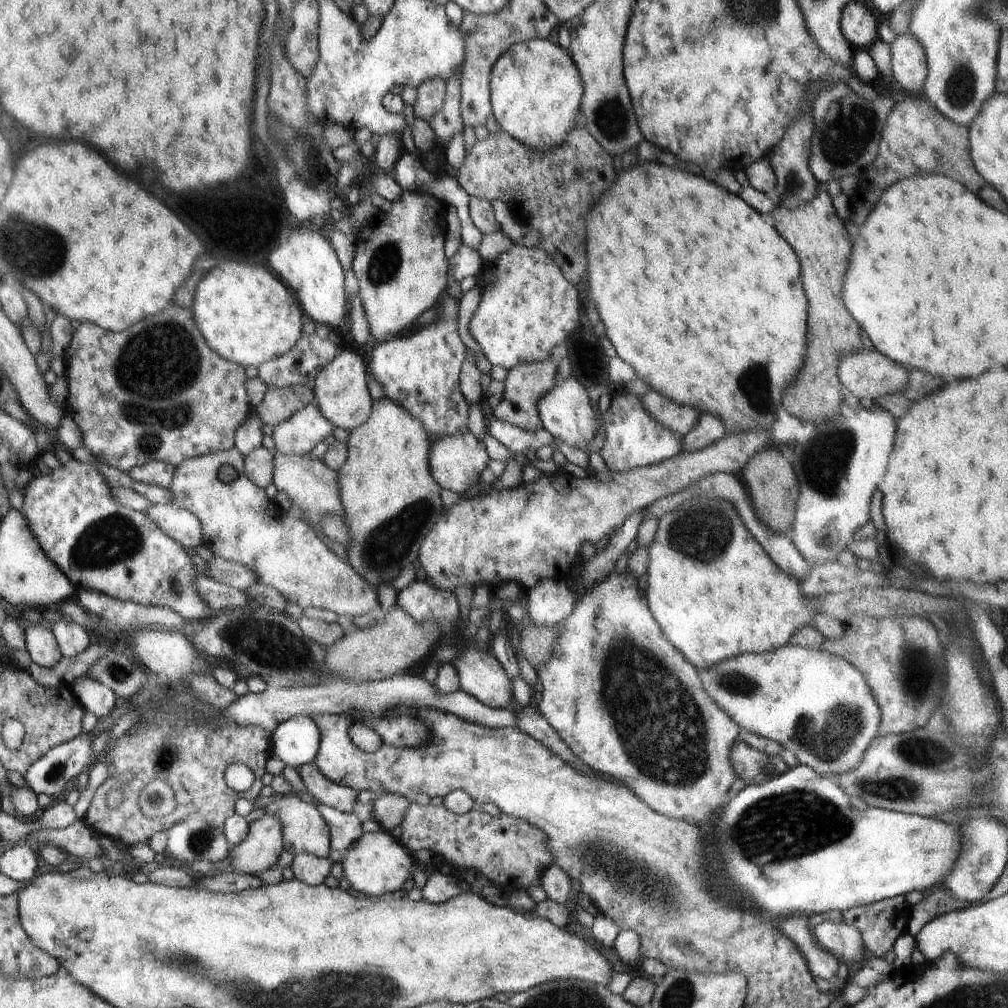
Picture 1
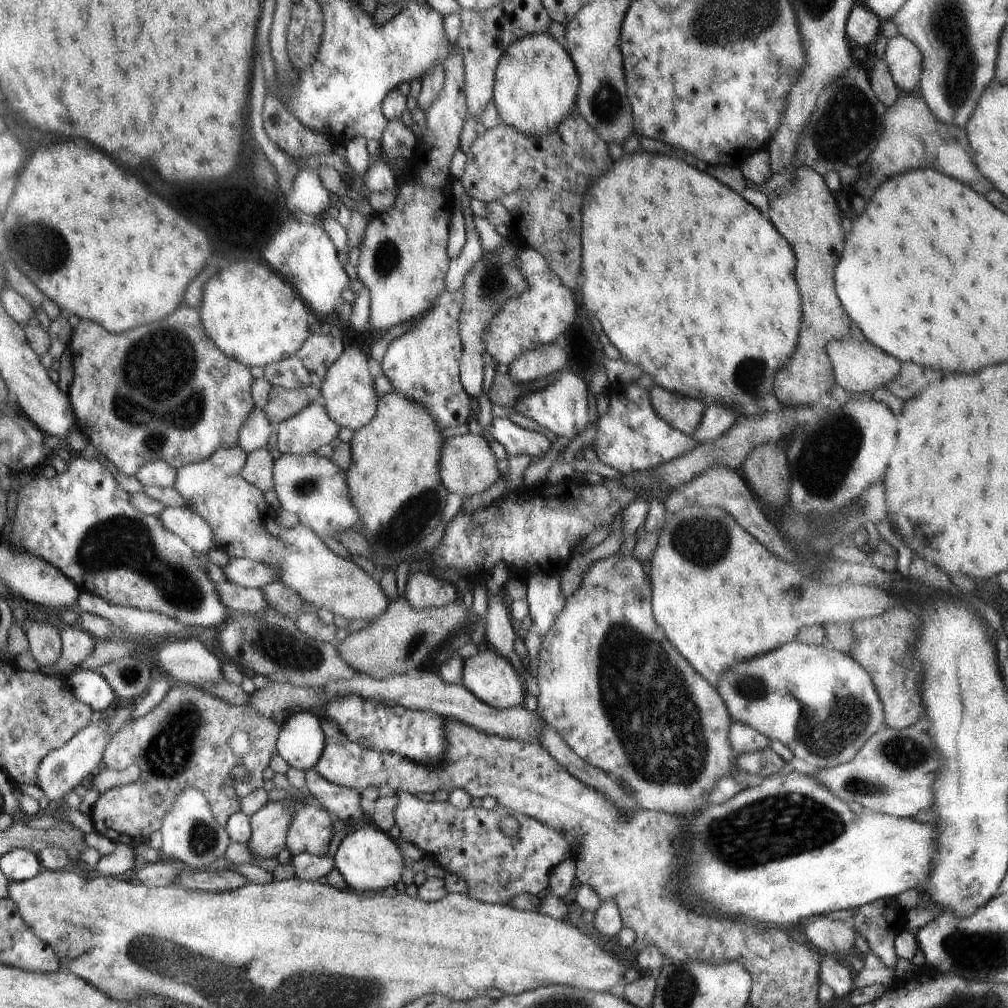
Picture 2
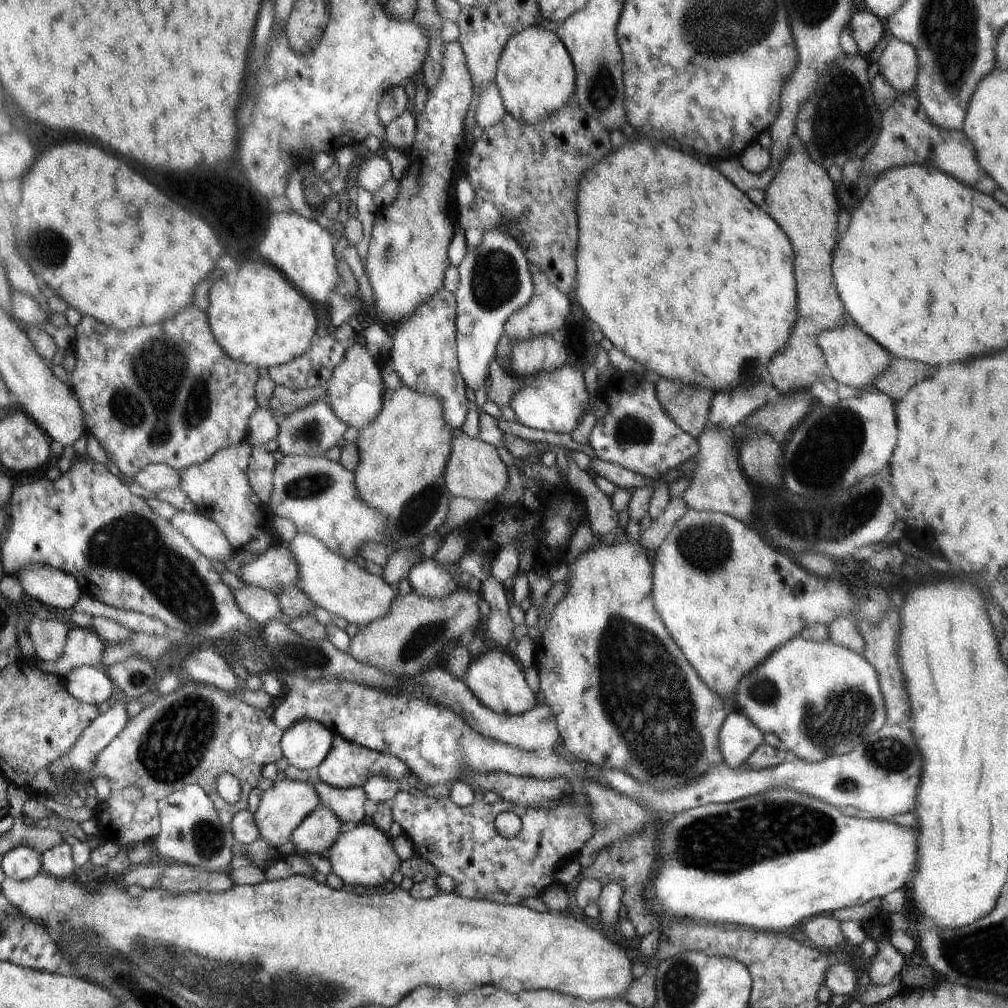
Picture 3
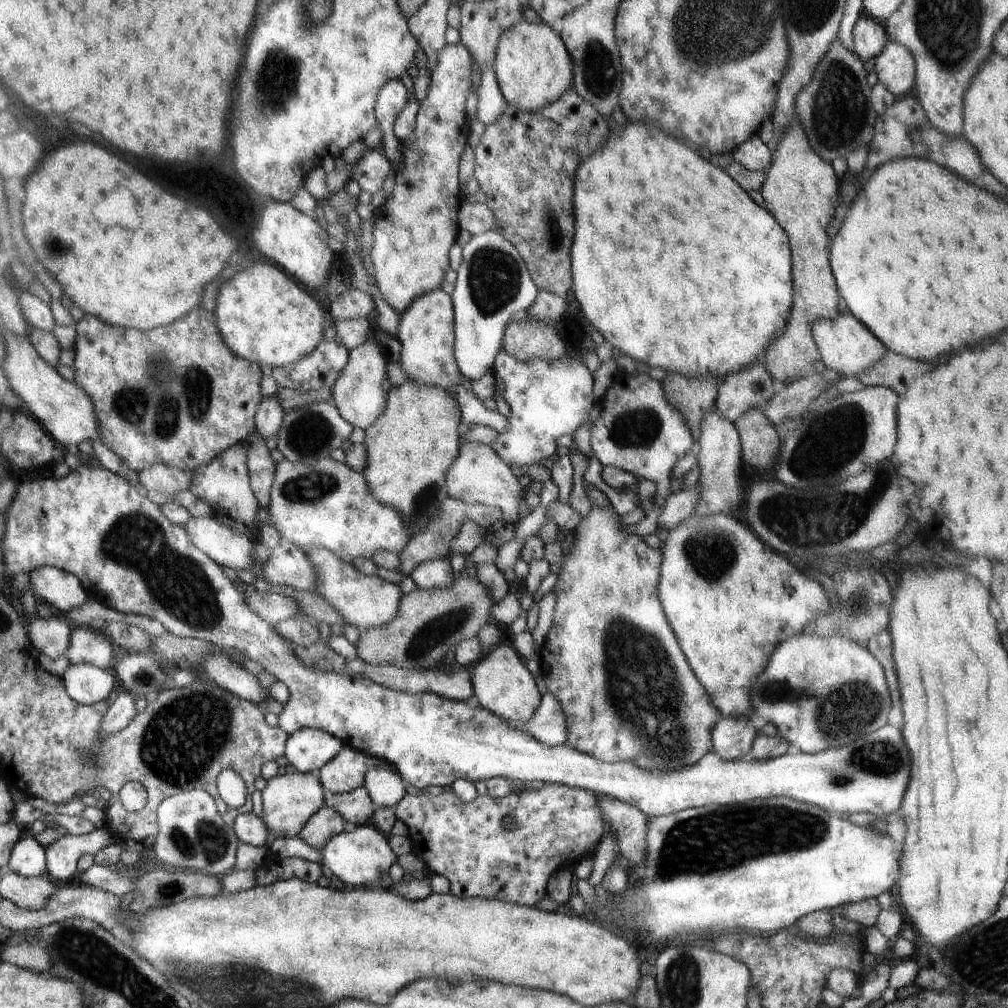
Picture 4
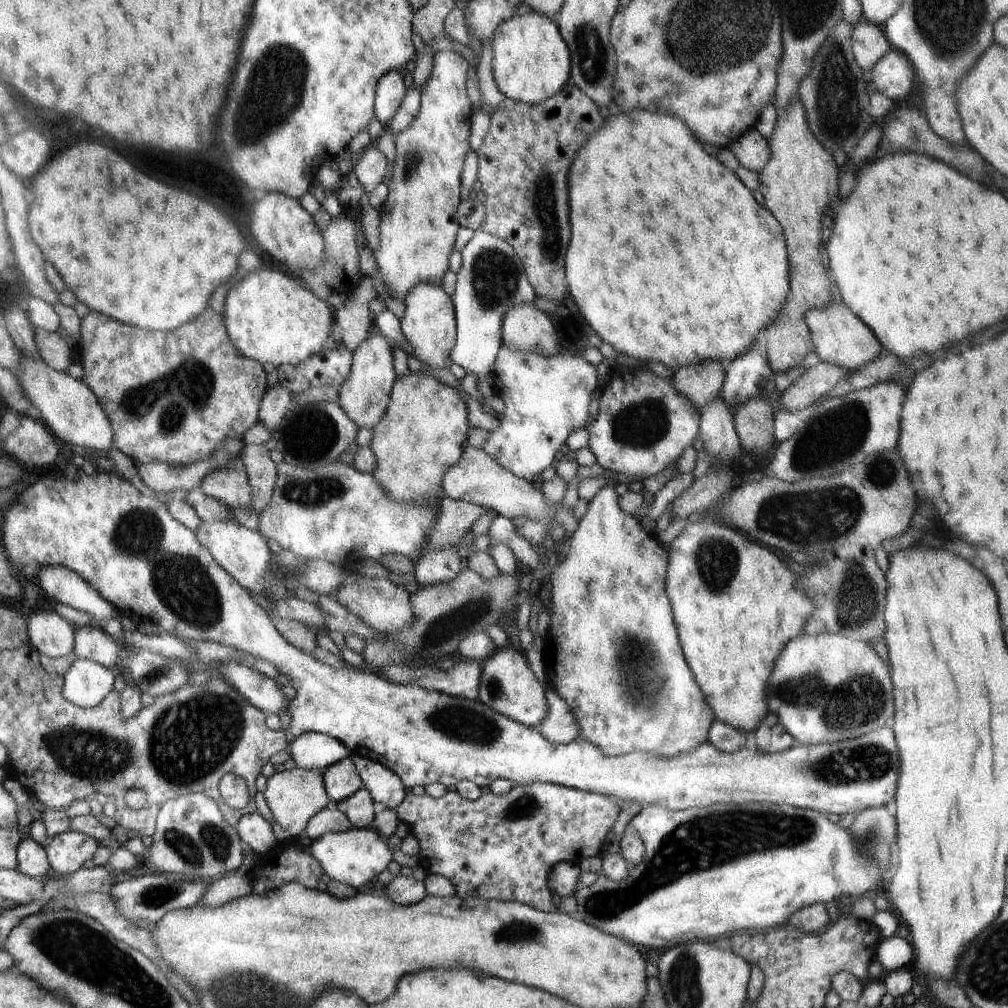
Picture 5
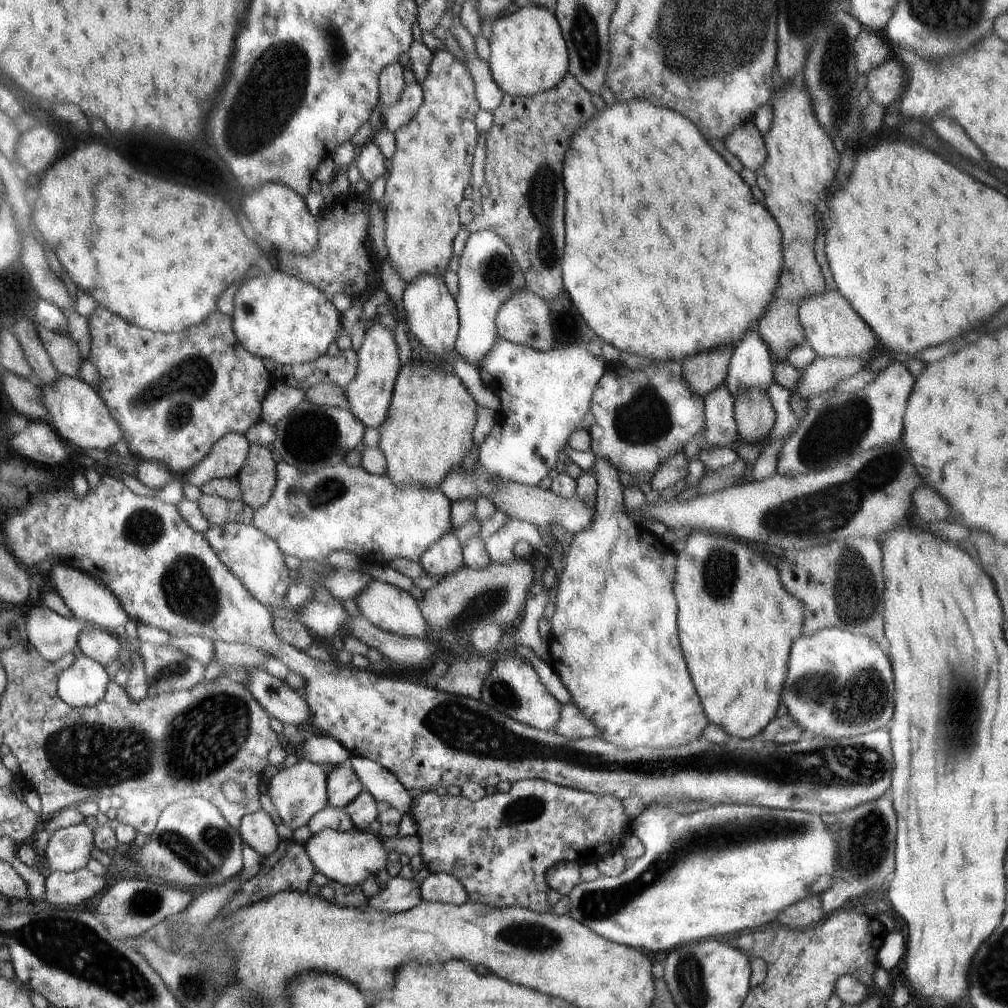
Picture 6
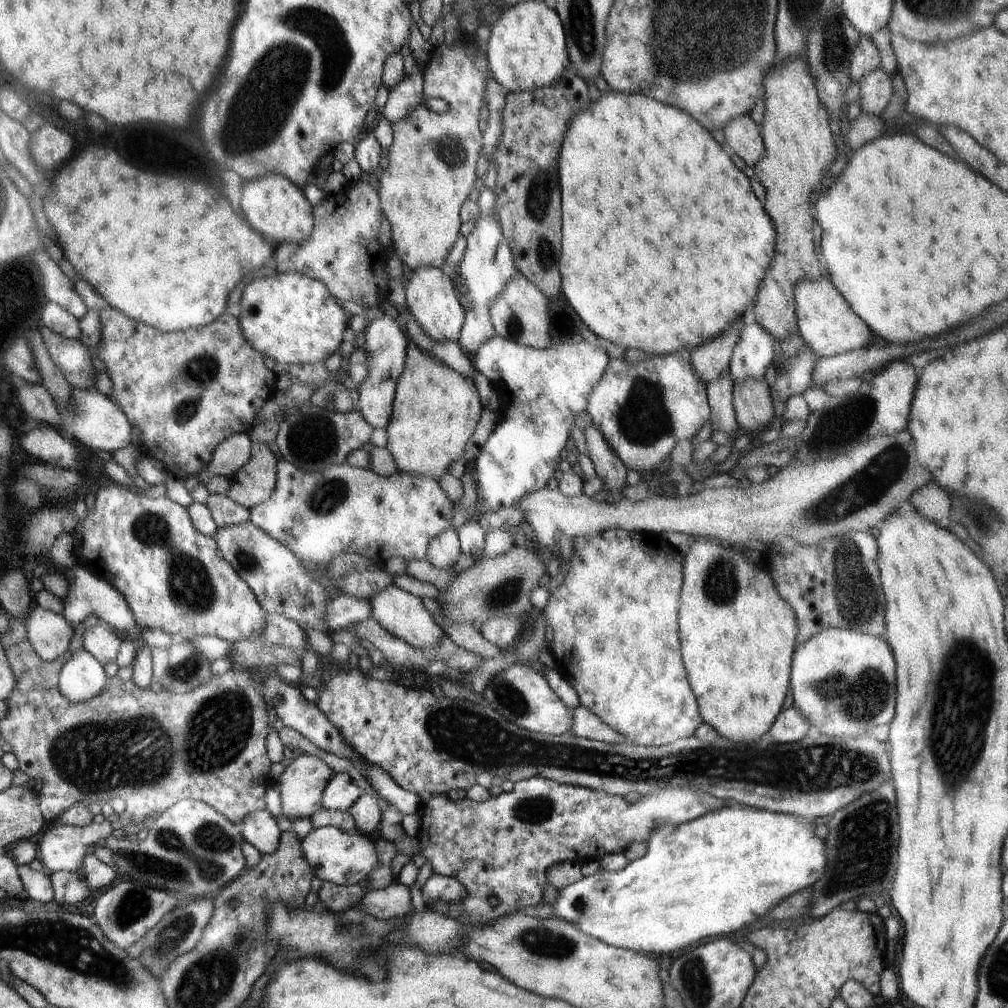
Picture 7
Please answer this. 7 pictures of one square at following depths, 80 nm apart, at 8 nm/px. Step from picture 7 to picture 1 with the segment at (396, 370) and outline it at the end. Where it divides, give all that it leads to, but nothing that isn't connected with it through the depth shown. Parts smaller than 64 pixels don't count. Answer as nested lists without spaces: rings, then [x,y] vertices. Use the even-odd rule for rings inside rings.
[[[339,349],[338,356],[316,378],[313,388],[316,406],[335,428],[352,431],[370,418],[374,400],[367,386],[366,365],[367,358],[363,354]]]

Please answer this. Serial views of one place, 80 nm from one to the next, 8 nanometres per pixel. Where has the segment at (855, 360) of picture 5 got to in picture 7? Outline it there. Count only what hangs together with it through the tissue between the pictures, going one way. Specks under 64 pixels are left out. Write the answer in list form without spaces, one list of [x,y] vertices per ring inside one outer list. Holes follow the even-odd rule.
[[[829,278],[799,282],[794,289],[795,315],[799,334],[819,358],[831,357],[867,347],[873,332],[850,308]]]

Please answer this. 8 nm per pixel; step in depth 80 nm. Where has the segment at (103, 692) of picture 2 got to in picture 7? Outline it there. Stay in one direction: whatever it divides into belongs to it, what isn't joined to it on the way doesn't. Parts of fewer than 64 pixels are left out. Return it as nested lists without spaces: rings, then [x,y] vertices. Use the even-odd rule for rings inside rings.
[[[83,648],[60,669],[58,688],[70,702],[83,703],[96,698],[107,683],[104,666]]]

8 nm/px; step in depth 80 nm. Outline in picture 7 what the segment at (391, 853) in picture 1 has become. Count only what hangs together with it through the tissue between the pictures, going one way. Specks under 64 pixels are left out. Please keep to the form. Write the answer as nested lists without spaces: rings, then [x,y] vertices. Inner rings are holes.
[[[322,827],[313,828],[301,840],[301,845],[309,867],[314,871],[316,877],[337,885],[352,886],[365,880],[374,870],[378,862],[375,840],[376,837],[365,835],[362,832],[351,835],[336,827]]]

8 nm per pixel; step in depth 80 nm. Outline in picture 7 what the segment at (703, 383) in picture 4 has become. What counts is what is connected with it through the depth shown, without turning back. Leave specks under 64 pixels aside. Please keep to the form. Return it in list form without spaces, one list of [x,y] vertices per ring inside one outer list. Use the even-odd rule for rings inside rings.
[[[740,318],[721,335],[690,350],[691,367],[703,383],[708,384],[711,380],[729,372],[729,362],[739,339],[742,324]]]

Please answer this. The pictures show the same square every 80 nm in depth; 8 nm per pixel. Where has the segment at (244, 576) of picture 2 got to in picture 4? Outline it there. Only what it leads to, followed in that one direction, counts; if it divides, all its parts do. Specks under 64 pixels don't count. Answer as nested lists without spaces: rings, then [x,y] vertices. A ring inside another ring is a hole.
[[[281,537],[269,551],[271,555],[262,565],[262,576],[268,584],[292,586],[296,591],[317,590],[317,571],[303,550]]]

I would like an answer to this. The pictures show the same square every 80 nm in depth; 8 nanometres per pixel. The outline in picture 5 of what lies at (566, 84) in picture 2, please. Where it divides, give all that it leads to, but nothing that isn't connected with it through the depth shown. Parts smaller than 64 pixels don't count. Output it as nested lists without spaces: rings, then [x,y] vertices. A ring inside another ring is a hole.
[[[533,11],[502,23],[491,40],[492,72],[500,92],[512,100],[535,105],[558,94],[571,78],[571,58],[554,20]]]

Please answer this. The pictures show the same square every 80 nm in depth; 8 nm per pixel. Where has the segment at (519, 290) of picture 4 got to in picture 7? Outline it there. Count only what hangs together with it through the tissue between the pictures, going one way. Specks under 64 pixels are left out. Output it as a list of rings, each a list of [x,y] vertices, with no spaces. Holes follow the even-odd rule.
[[[485,186],[479,188],[477,203],[479,217],[473,231],[467,236],[464,256],[455,270],[455,273],[464,280],[463,293],[468,302],[465,308],[465,319],[456,341],[462,352],[473,355],[494,336],[495,328],[489,315],[490,305],[502,294],[506,283],[517,271],[506,237],[502,234],[497,217],[493,213],[497,203],[495,188],[493,190],[488,190]]]

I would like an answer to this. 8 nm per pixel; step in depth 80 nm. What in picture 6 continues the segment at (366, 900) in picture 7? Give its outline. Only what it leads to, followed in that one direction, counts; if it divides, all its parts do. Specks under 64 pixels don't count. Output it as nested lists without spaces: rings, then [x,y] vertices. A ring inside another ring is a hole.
[[[397,875],[369,895],[368,904],[387,913],[401,913],[414,908],[422,900],[418,883]]]

